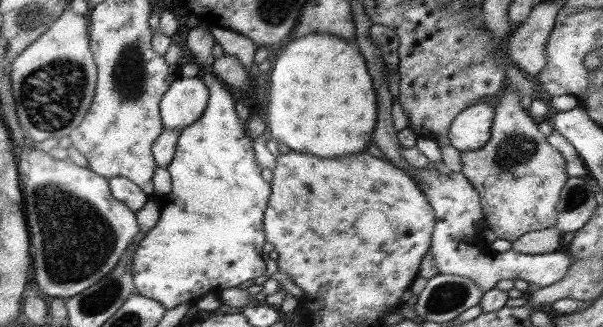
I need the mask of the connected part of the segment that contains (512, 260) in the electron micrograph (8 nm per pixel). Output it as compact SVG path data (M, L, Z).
M417 168L417 175L412 178L434 209L435 225L430 250L439 274L468 277L483 293L495 288L501 279L523 279L533 288L542 288L557 283L575 261L571 255L557 250L539 255L527 255L513 250L501 253L485 251L485 241L475 227L476 223L484 219L483 207L480 195L471 182L460 172L443 175L431 171L431 168Z

